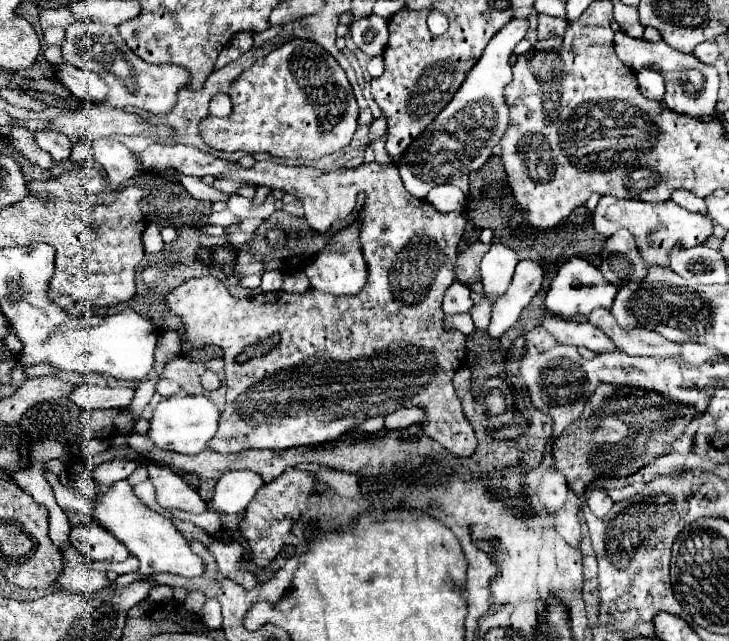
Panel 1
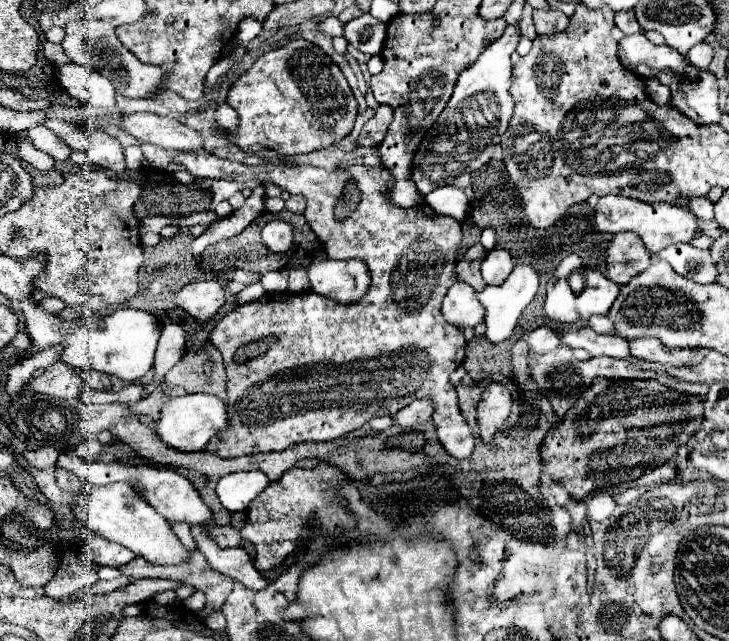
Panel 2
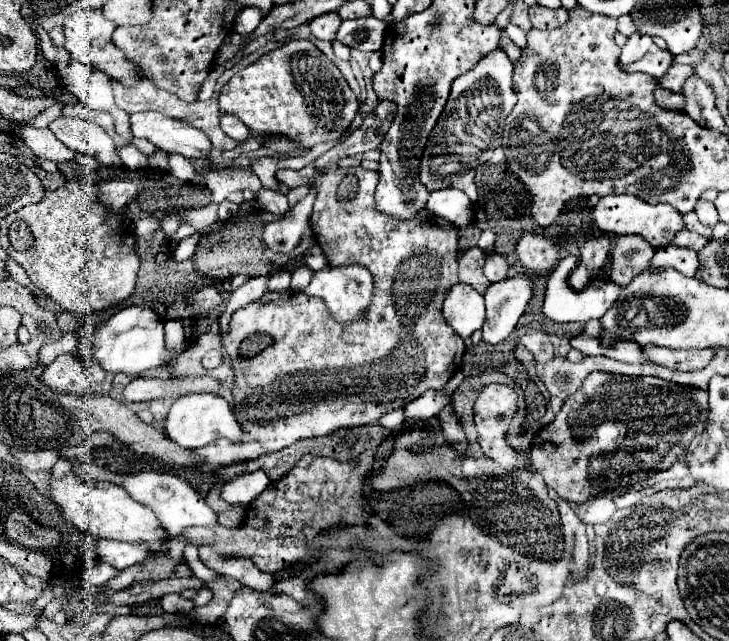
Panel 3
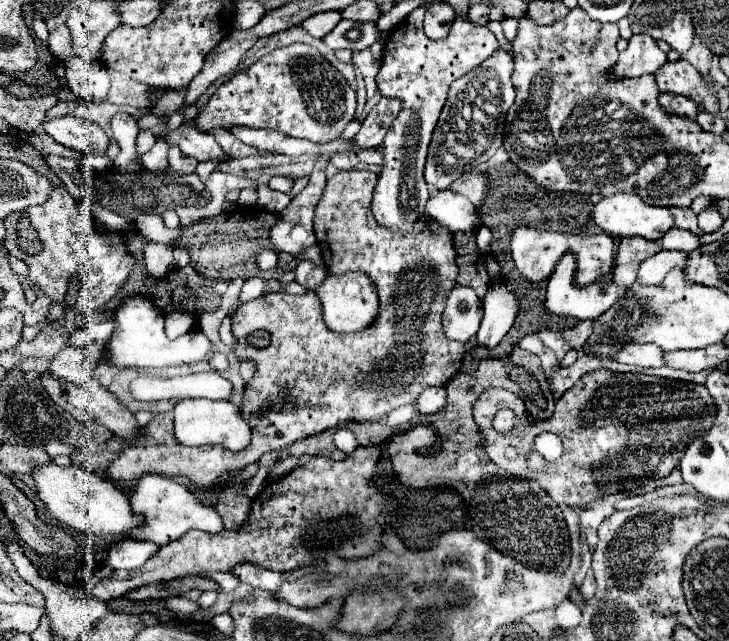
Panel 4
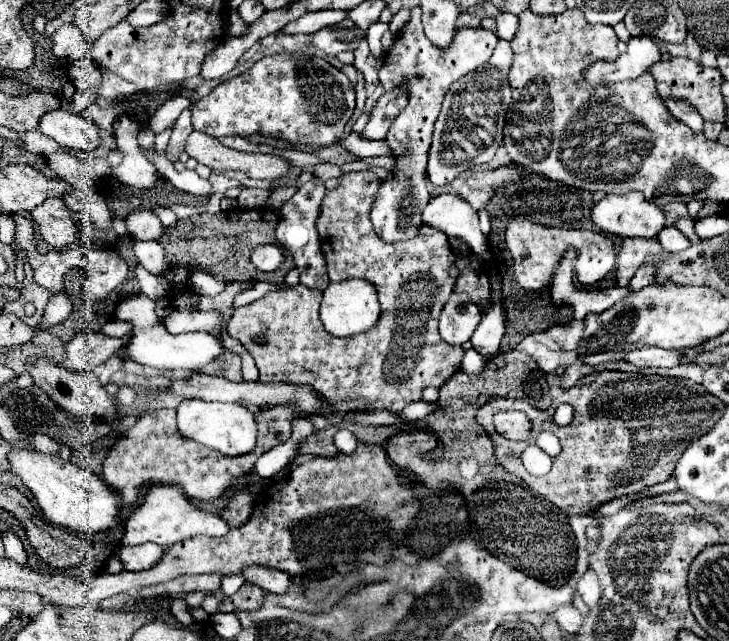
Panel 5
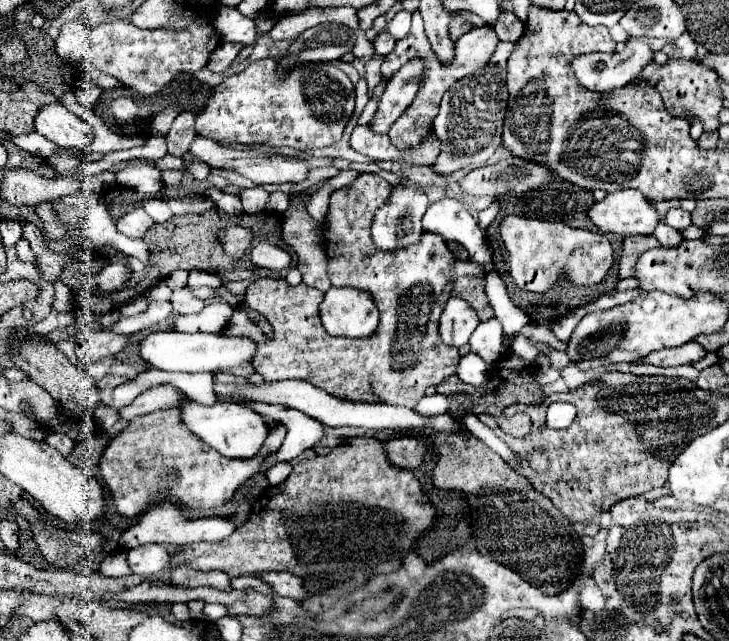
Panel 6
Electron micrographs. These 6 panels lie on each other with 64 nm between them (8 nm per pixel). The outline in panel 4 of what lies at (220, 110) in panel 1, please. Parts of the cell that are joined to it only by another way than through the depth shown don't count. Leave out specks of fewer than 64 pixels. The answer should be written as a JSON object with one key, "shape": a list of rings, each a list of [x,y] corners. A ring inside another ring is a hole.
{"shape":[[[232,126],[230,132],[244,144],[254,146],[258,150],[268,150],[274,154],[286,154],[286,156],[318,156],[326,152],[340,152],[352,148],[352,140],[334,140],[330,144],[312,144],[308,140],[290,138],[276,130],[250,130],[242,126]]]}

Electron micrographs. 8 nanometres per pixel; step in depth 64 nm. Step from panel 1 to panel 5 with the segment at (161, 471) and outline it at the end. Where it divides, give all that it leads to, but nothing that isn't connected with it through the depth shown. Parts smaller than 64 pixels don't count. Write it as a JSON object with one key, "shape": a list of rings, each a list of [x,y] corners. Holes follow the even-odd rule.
{"shape":[[[152,484],[144,498],[140,498],[136,508],[132,510],[132,516],[126,522],[122,544],[136,546],[144,542],[154,542],[168,548],[180,540],[186,540],[188,536],[224,536],[228,530],[228,524],[218,514],[200,510],[198,506],[190,504],[190,498],[184,494],[184,490],[164,484]]]}

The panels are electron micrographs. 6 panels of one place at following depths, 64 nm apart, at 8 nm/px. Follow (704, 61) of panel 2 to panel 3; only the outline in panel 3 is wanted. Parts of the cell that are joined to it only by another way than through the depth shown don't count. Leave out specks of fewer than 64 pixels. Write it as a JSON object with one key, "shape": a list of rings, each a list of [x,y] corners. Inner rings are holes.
{"shape":[[[692,48],[690,52],[676,56],[676,62],[688,64],[688,66],[696,66],[696,64],[700,64],[702,60],[704,60],[704,54],[702,54],[702,50],[698,50],[698,48]]]}

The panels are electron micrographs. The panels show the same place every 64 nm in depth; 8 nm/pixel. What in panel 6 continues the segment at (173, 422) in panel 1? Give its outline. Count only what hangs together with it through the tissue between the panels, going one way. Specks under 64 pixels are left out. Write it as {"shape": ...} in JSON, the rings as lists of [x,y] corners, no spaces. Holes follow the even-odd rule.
{"shape":[[[188,402],[180,408],[180,420],[204,444],[208,444],[210,448],[218,450],[222,456],[228,456],[228,458],[256,456],[256,452],[262,448],[262,442],[268,434],[268,426],[262,422],[260,414],[256,414],[254,410],[242,404],[234,404],[234,402],[218,402],[212,406]]]}

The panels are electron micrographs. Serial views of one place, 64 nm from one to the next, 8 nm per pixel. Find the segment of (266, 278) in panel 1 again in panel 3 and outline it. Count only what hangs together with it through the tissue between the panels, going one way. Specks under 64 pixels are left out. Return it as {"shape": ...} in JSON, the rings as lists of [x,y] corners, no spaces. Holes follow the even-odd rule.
{"shape":[[[287,270],[276,272],[276,274],[270,274],[270,278],[268,278],[268,290],[276,290],[276,292],[289,290],[291,277],[292,273]]]}

